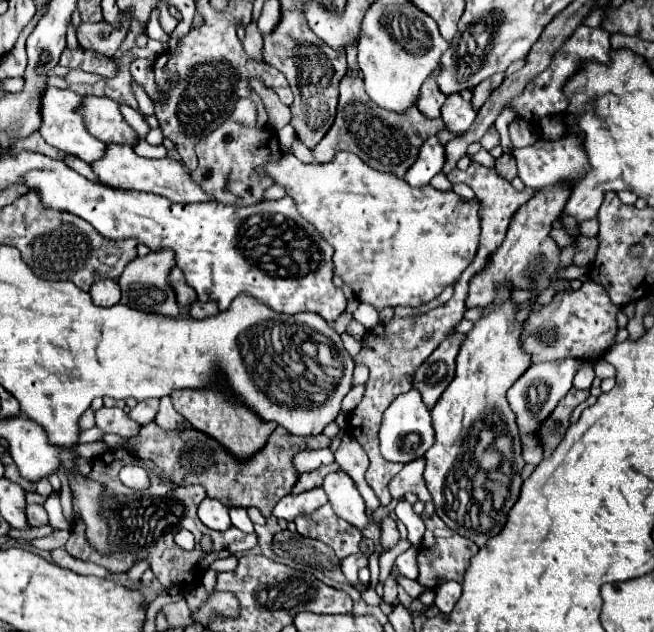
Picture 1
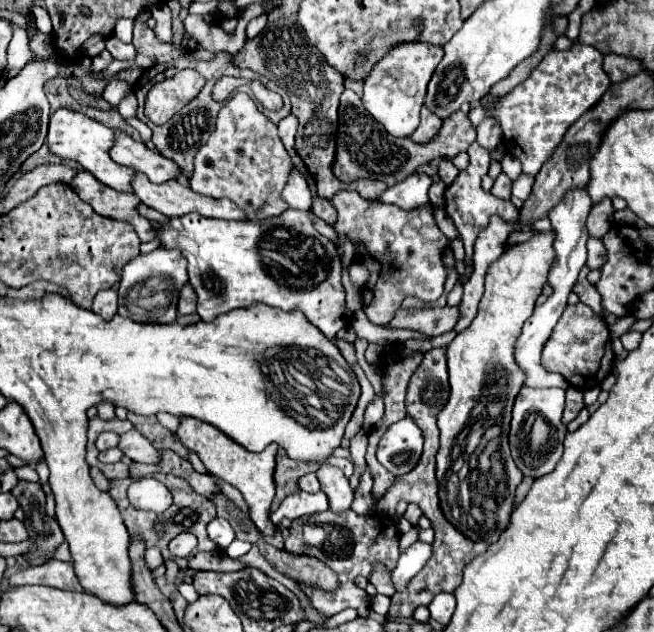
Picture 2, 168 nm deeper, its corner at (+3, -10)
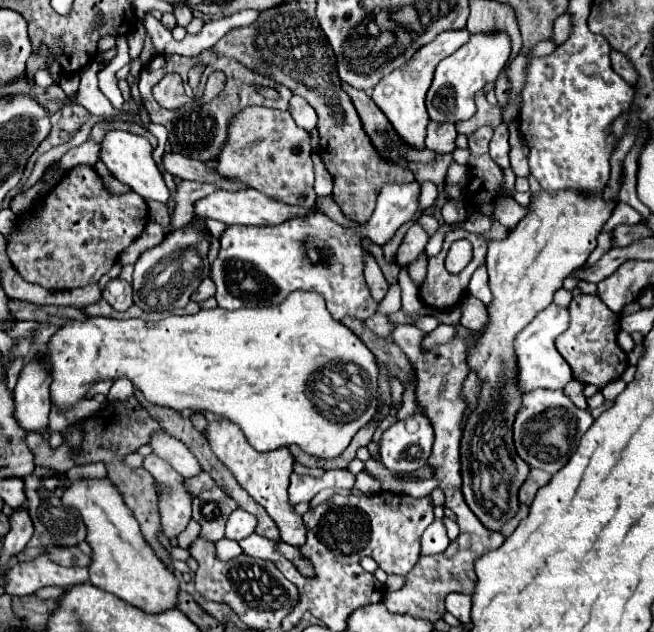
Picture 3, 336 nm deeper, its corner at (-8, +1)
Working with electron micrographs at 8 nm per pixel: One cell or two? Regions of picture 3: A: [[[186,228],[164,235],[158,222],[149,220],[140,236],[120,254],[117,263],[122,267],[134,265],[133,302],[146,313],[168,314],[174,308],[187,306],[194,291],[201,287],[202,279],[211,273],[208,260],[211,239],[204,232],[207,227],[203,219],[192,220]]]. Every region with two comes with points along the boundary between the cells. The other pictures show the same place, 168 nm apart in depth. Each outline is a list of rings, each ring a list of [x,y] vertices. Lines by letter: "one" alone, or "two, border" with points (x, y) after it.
A: two, border (165, 235), (157, 244), (146, 249), (137, 258), (134, 265)

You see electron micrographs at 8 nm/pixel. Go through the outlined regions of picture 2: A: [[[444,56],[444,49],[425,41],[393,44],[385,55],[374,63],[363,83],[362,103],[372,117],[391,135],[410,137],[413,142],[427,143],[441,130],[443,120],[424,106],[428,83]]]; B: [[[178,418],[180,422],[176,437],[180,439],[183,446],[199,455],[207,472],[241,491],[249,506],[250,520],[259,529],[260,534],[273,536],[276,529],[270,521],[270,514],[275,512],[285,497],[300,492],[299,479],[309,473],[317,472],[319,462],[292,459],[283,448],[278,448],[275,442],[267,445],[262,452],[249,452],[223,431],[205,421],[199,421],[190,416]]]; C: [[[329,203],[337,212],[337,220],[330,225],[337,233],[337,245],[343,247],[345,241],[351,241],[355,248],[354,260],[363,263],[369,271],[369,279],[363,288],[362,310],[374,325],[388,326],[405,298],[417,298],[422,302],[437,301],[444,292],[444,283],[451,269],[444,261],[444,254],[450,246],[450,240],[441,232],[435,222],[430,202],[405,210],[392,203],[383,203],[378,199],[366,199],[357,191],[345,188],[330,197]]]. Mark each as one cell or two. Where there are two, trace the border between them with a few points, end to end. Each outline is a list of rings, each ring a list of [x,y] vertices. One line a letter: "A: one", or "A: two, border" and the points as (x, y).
A: two, border (424, 106), (419, 112), (417, 126), (409, 135)
B: two, border (278, 448), (274, 457), (272, 478), (275, 491), (270, 502), (270, 513)
C: one

